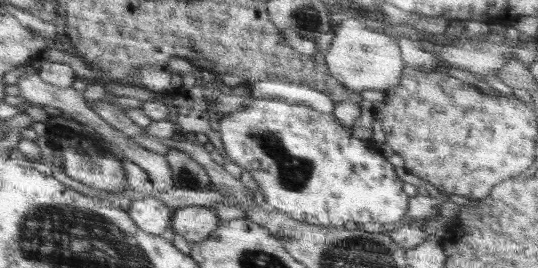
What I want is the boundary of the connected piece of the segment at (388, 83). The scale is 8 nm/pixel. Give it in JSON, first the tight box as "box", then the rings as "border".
{"box":[325,18,404,94],"border":[[[351,18],[339,23],[334,34],[325,60],[328,61],[329,72],[346,88],[357,94],[363,90],[388,92],[399,84],[404,65],[397,40],[387,31],[369,29],[363,22]]]}

